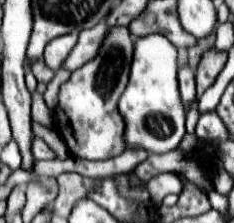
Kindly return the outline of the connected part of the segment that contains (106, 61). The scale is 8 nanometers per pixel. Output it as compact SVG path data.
M111 28L99 54L85 66L75 70L71 78L61 84L57 112L57 126L67 142L71 156L85 160L107 160L119 156L127 144L123 140L125 122L117 110L117 102L127 86L129 66L133 58L133 40L127 28Z

